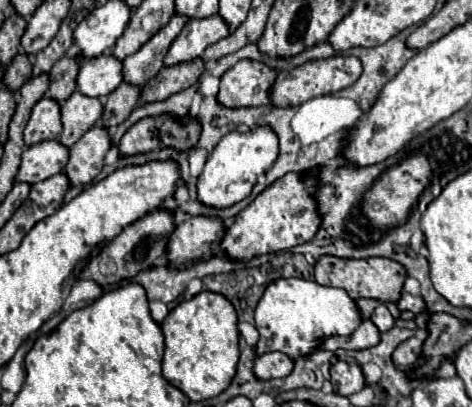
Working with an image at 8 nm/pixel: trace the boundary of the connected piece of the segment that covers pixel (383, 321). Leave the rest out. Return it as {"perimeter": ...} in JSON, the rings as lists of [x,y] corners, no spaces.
{"perimeter":[[[379,305],[375,311],[373,311],[373,315],[371,315],[371,321],[379,327],[379,331],[389,331],[391,327],[393,327],[393,317],[391,317],[391,313],[389,313],[389,309],[385,307],[385,305]]]}

